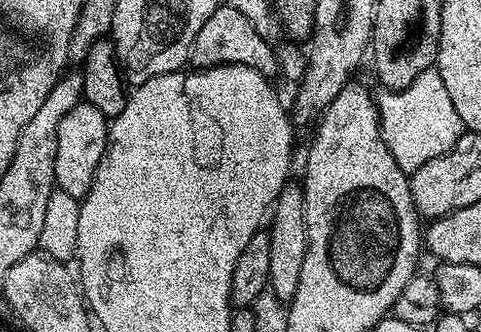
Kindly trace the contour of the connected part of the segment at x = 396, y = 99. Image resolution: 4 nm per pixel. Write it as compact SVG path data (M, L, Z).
M437 68L426 69L408 87L379 94L376 104L378 116L382 118L382 138L398 166L408 175L415 173L428 159L448 152L464 132L460 115L456 115L456 107L452 107L452 99Z

